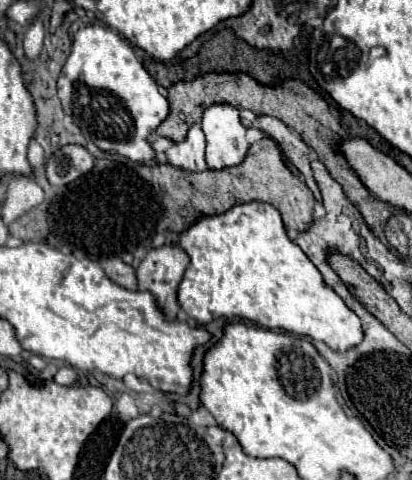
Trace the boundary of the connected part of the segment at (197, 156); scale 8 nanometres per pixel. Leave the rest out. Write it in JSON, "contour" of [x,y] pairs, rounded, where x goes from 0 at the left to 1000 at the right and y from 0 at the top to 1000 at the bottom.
{"contour":[[[468,258],[454,271],[454,283],[444,296],[425,296],[405,317],[410,342],[444,350],[444,354],[498,354],[498,283],[483,258]]]}

